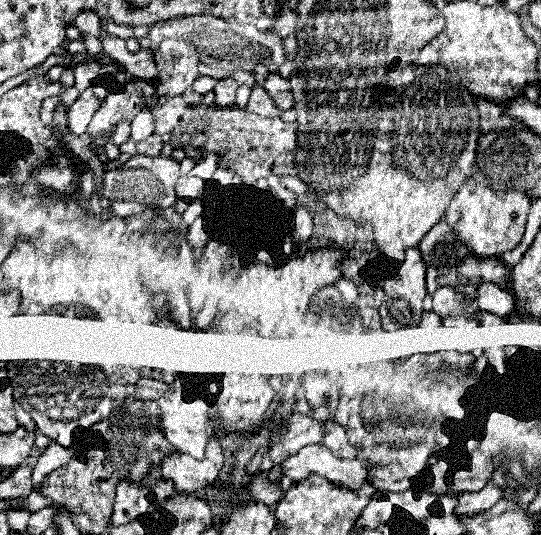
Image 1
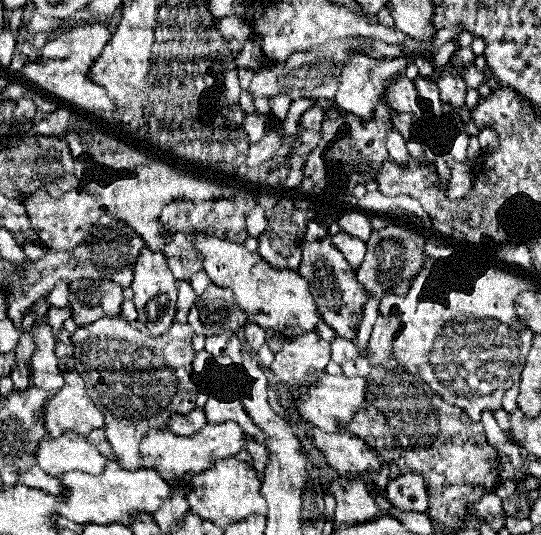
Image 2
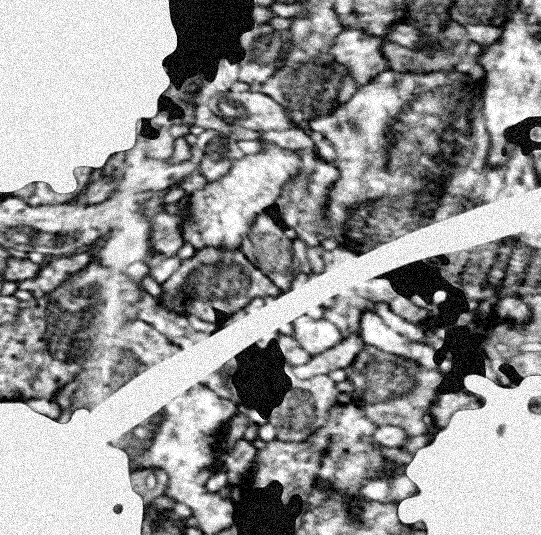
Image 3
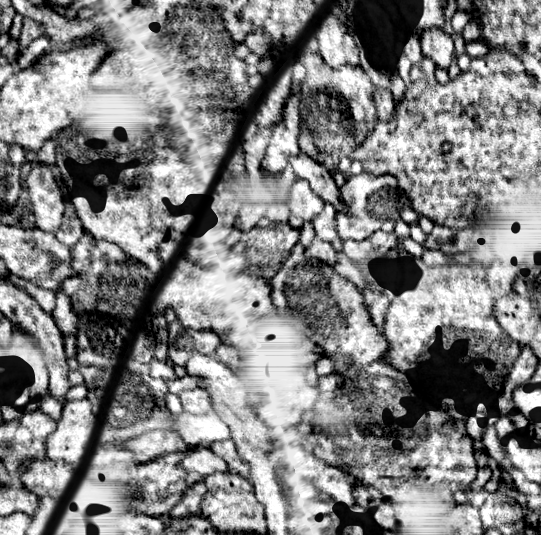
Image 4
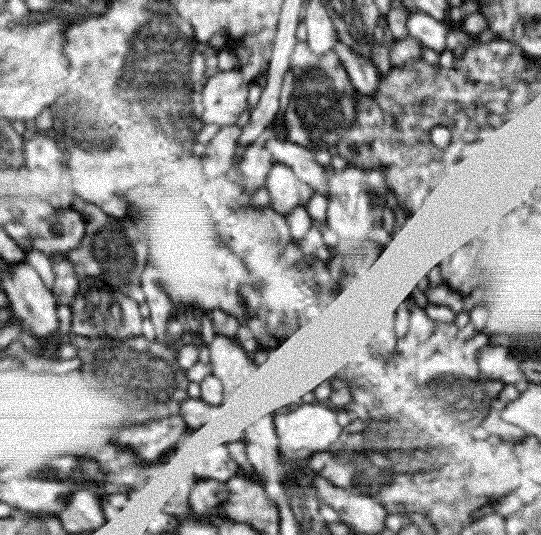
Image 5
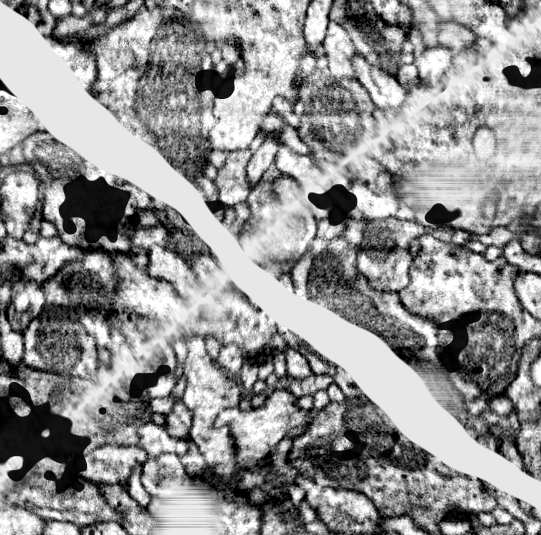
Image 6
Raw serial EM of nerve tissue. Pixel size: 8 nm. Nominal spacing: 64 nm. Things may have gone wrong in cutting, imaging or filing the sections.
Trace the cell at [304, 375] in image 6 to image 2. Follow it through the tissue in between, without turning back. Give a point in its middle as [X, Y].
[343, 351]

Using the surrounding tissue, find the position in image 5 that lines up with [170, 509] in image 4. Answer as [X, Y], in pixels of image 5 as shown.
[188, 511]

